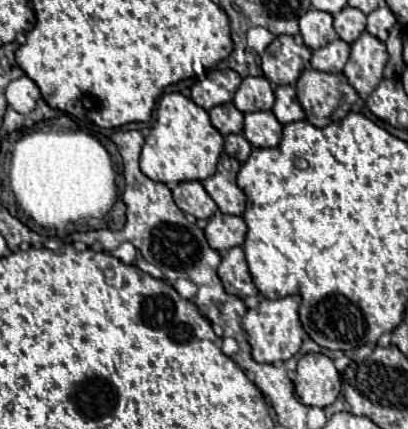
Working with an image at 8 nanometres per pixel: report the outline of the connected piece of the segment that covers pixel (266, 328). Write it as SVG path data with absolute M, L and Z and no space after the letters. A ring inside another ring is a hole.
M286 296L282 300L260 300L258 308L252 308L244 314L242 326L248 334L248 344L252 348L252 358L260 364L276 364L276 362L286 362L290 360L302 344L304 330L298 320L298 304L300 296Z

